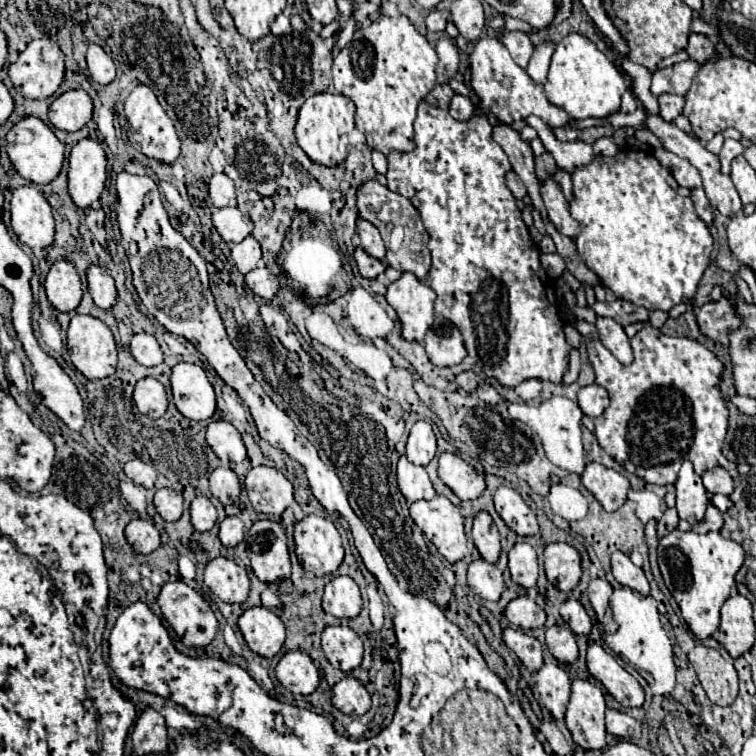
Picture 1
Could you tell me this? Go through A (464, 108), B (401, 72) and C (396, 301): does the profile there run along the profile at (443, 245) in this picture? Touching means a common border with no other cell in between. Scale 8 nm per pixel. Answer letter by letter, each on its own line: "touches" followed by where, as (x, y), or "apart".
A: touches (458, 120)
B: touches (413, 134)
C: touches (434, 292)

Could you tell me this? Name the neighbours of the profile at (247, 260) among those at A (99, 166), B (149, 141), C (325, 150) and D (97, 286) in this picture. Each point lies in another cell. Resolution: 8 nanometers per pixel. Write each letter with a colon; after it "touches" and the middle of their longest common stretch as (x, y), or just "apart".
A: apart
B: apart
C: apart
D: apart

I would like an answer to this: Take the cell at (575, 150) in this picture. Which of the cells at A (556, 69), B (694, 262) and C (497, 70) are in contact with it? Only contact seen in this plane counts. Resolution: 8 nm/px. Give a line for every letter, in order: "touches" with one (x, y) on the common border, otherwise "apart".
A: apart
B: touches (584, 165)
C: touches (539, 118)

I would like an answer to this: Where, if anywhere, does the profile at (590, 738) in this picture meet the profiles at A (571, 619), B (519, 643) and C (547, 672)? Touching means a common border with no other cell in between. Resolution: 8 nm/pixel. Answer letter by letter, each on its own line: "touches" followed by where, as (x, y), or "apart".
A: apart
B: apart
C: touches (569, 698)

